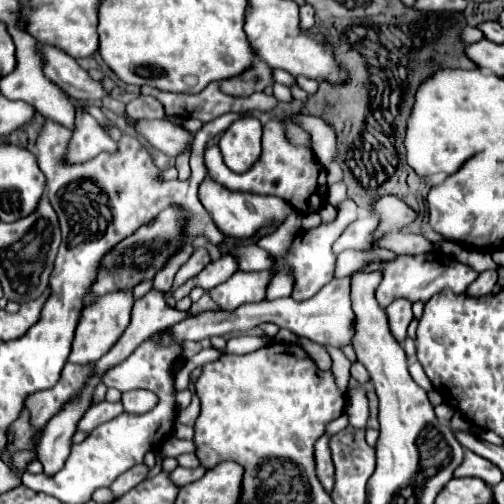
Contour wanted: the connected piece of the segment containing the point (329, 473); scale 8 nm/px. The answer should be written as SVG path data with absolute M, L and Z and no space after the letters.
M322 436L316 442L316 468L318 468L320 482L324 482L328 492L332 492L332 488L334 488L334 462L330 456L328 440L330 440L330 436Z

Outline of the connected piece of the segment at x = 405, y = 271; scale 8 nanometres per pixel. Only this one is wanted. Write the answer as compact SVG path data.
M426 252L418 256L396 256L394 260L380 260L368 266L368 272L380 270L382 282L376 288L376 300L380 308L390 306L398 298L406 298L410 302L428 302L434 294L442 292L444 288L454 294L464 294L466 288L478 278L478 272L470 266L454 260L454 258L442 258L436 252Z

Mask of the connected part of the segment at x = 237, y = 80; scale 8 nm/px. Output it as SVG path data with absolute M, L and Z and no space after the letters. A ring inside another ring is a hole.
M254 60L254 64L240 76L220 80L220 90L230 96L250 96L254 92L262 92L270 84L272 84L270 66L264 64L262 60Z

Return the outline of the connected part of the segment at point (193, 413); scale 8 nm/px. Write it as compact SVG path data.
M194 394L190 405L179 412L178 423L193 426L199 413L200 401L196 394Z

